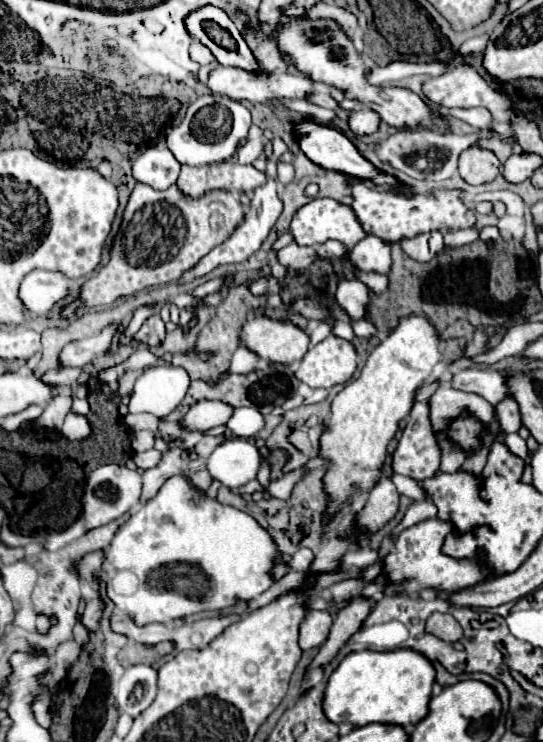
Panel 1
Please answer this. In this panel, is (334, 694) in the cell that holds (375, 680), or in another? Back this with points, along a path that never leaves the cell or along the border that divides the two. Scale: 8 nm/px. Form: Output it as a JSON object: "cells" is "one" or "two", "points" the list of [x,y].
{"cells":"one","points":[[374,680]]}

